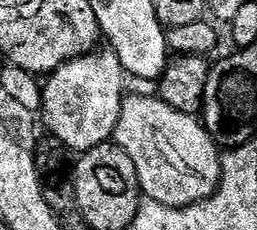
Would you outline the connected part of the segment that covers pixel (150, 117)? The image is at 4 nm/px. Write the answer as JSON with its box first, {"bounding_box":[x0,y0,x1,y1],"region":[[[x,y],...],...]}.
{"bounding_box":[114,94,221,207],"region":[[[129,94],[125,98],[114,142],[130,153],[145,200],[189,207],[209,199],[220,187],[221,148],[197,116],[178,113],[158,97]]]}

